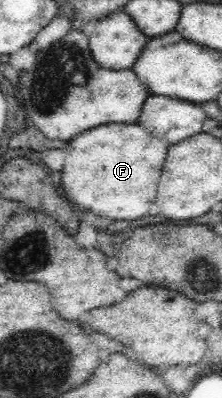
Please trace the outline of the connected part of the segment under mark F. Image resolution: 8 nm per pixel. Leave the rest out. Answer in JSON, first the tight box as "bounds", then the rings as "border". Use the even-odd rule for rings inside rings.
{"bounds":[61,123,167,219],"border":[[[109,123],[73,137],[65,155],[61,183],[71,203],[109,219],[139,219],[147,215],[155,201],[167,143],[143,131],[137,123]]]}

